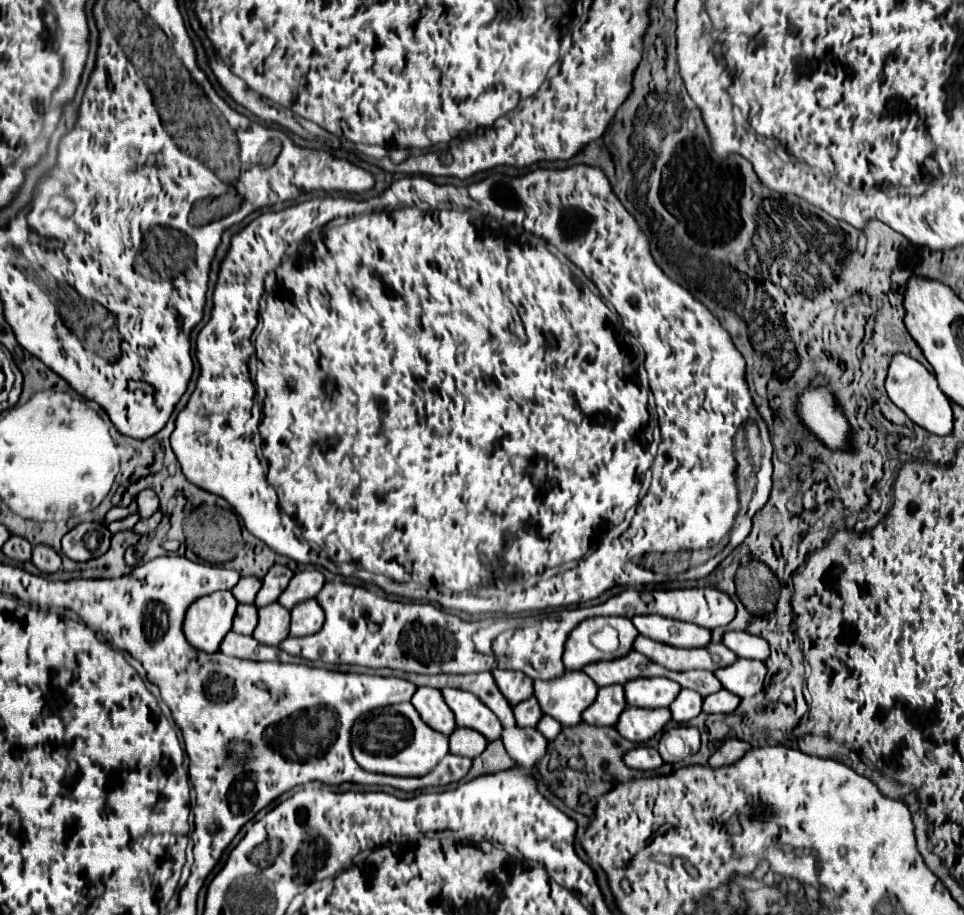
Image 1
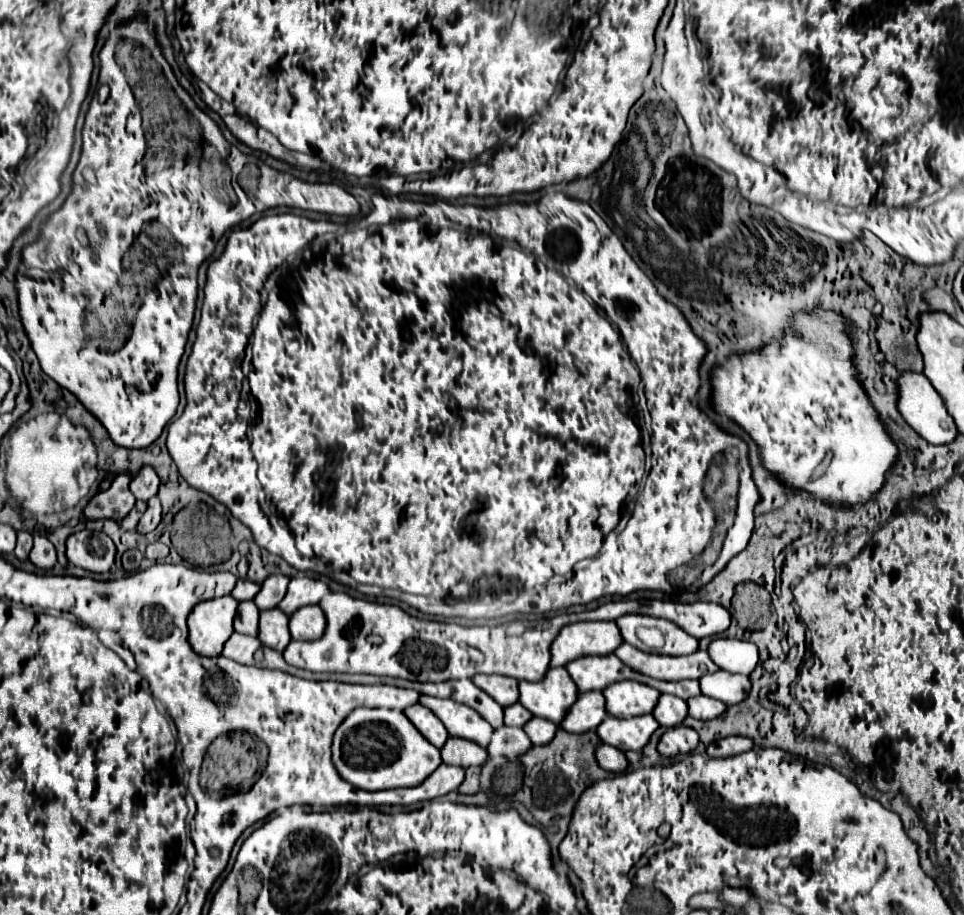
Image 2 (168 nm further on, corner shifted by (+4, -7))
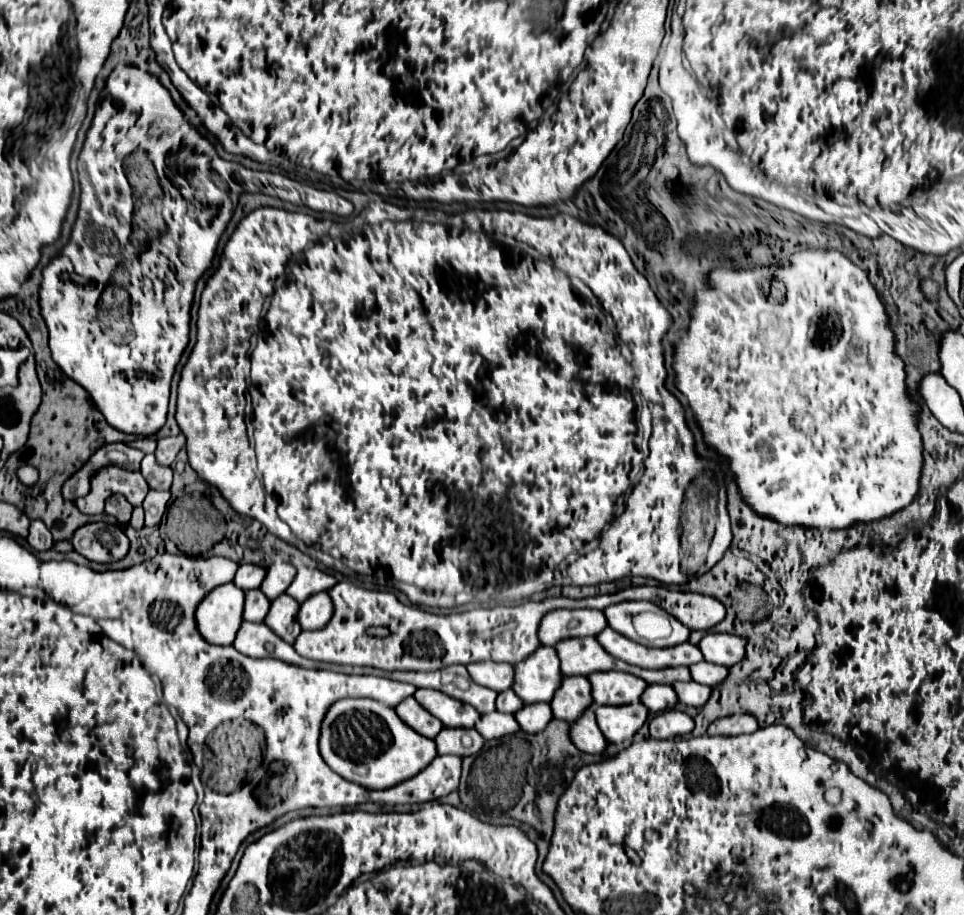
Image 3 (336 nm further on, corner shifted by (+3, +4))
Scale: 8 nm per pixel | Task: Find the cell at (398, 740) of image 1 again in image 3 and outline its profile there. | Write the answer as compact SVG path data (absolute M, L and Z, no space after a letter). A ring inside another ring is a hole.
M371 698L337 700L323 720L319 750L331 770L367 790L383 790L409 780L427 768L437 756L437 748L431 738L425 738L411 726L403 724L395 714L395 708Z

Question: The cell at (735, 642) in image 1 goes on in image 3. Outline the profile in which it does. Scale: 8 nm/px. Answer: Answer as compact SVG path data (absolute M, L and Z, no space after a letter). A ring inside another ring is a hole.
M709 632L703 636L699 642L699 650L703 652L707 662L721 664L721 666L735 666L745 658L745 646L747 640L737 634L719 634L719 632Z

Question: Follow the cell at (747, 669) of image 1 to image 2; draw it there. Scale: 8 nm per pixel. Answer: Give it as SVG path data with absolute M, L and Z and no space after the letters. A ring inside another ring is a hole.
M716 671L712 675L700 677L700 689L706 697L718 699L726 705L736 705L746 699L750 691L750 679L746 675Z

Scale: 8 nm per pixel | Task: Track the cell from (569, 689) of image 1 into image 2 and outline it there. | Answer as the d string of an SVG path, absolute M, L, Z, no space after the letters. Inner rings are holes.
M550 667L550 671L544 675L542 681L538 683L530 683L530 681L520 681L520 703L536 717L544 717L550 719L554 723L560 723L562 717L566 715L568 707L576 701L578 689L574 685L574 681L570 679L568 671L564 667Z

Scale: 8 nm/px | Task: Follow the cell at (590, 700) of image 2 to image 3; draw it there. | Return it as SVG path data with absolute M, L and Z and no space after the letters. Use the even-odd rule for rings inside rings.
M565 676L551 700L553 716L565 722L579 720L593 706L591 682L585 676Z

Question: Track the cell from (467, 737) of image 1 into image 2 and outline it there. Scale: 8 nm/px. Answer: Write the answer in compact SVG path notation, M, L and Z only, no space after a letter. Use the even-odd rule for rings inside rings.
M450 737L446 745L440 749L442 761L448 765L458 765L458 767L472 767L472 765L482 765L488 757L484 747L478 747L478 743L472 743L468 739L458 739Z

